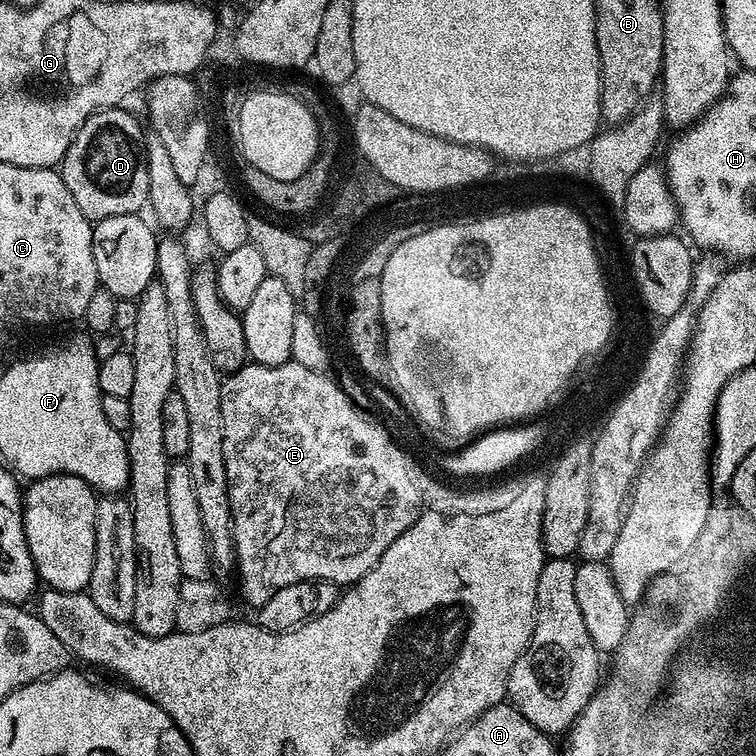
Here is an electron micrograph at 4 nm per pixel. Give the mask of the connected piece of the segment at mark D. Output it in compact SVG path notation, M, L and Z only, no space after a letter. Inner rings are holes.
M123 107L102 108L74 134L63 160L58 165L66 190L74 194L78 210L95 222L118 214L136 214L148 203L146 174L146 132Z

